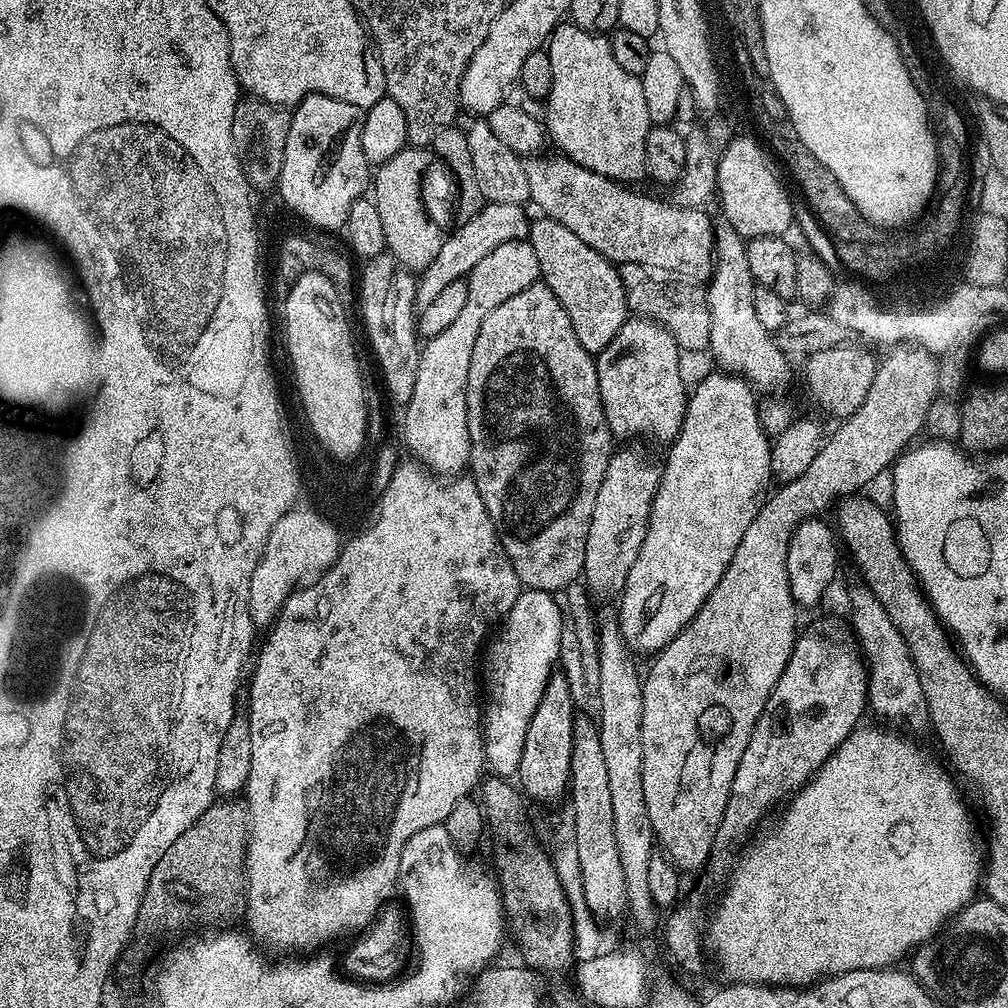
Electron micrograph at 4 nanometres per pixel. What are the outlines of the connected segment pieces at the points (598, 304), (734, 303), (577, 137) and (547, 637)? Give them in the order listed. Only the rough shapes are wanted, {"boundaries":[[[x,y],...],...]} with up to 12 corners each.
{"boundaries":[[[531,221],[540,280],[599,354],[630,319],[621,269]],[[715,225],[708,352],[757,393],[780,394],[789,357],[754,314],[746,241]],[[561,22],[546,132],[609,180],[645,179],[640,77]],[[521,591],[482,656],[495,775],[520,768],[560,655],[551,592]]]}

